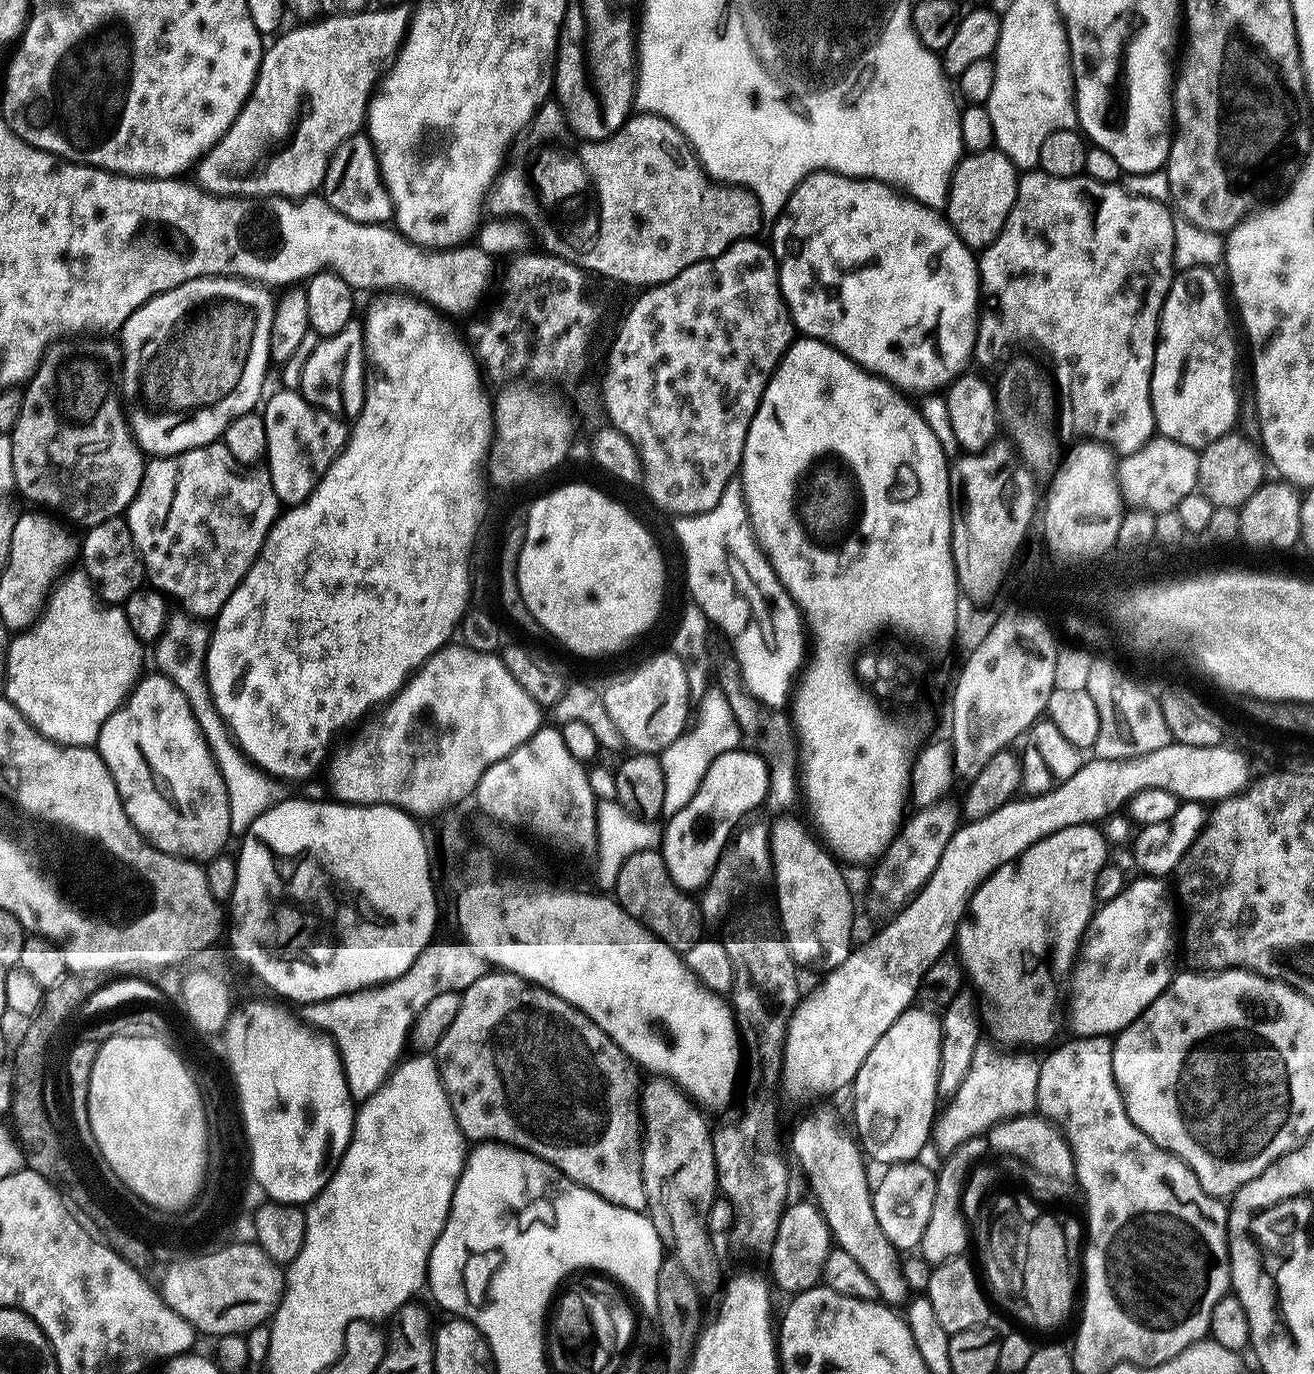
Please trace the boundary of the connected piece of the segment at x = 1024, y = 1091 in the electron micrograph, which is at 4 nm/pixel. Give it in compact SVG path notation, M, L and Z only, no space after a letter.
M988 1042L980 1043L974 1050L970 1071L950 1097L953 1108L944 1124L956 1132L949 1134L947 1147L957 1148L970 1138L984 1136L997 1124L1029 1115L1036 1108L1039 1073L1040 1060L1037 1057L1027 1056L1024 1052L1003 1052Z

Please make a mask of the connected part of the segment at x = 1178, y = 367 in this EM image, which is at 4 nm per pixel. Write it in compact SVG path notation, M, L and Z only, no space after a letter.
M1211 267L1185 268L1173 279L1168 297L1164 303L1164 309L1160 312L1160 335L1156 341L1156 353L1154 354L1154 366L1152 367L1152 413L1156 419L1159 435L1167 440L1173 440L1184 444L1188 448L1202 449L1210 442L1229 435L1238 424L1238 387L1236 388L1236 368L1232 365L1232 352L1228 349L1228 310L1224 306L1226 294L1220 290L1220 284Z

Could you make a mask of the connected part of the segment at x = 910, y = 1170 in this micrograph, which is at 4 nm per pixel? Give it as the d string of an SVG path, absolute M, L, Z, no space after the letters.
M905 1162L893 1164L883 1169L884 1177L880 1181L875 1181L872 1194L872 1209L878 1218L878 1226L882 1226L882 1234L893 1248L903 1250L903 1248L919 1249L922 1234L926 1234L926 1222L930 1222L930 1210L934 1210L934 1198L936 1197L936 1172L928 1169L921 1162Z

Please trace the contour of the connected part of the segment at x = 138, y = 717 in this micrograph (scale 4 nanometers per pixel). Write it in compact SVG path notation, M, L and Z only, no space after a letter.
M145 675L132 689L127 701L102 726L98 751L114 778L128 821L140 831L140 835L158 850L172 856L207 862L221 855L225 851L224 843L230 840L226 786L186 698L167 676L155 675Z

